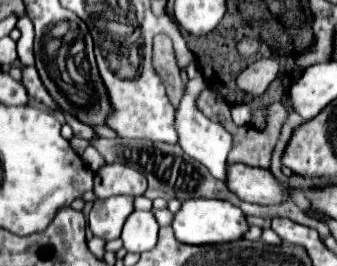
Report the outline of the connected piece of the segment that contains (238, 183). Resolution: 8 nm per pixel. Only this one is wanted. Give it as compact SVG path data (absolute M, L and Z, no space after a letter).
M240 163L228 165L228 191L236 193L242 201L270 205L284 201L286 187L280 185L268 169L246 167Z

